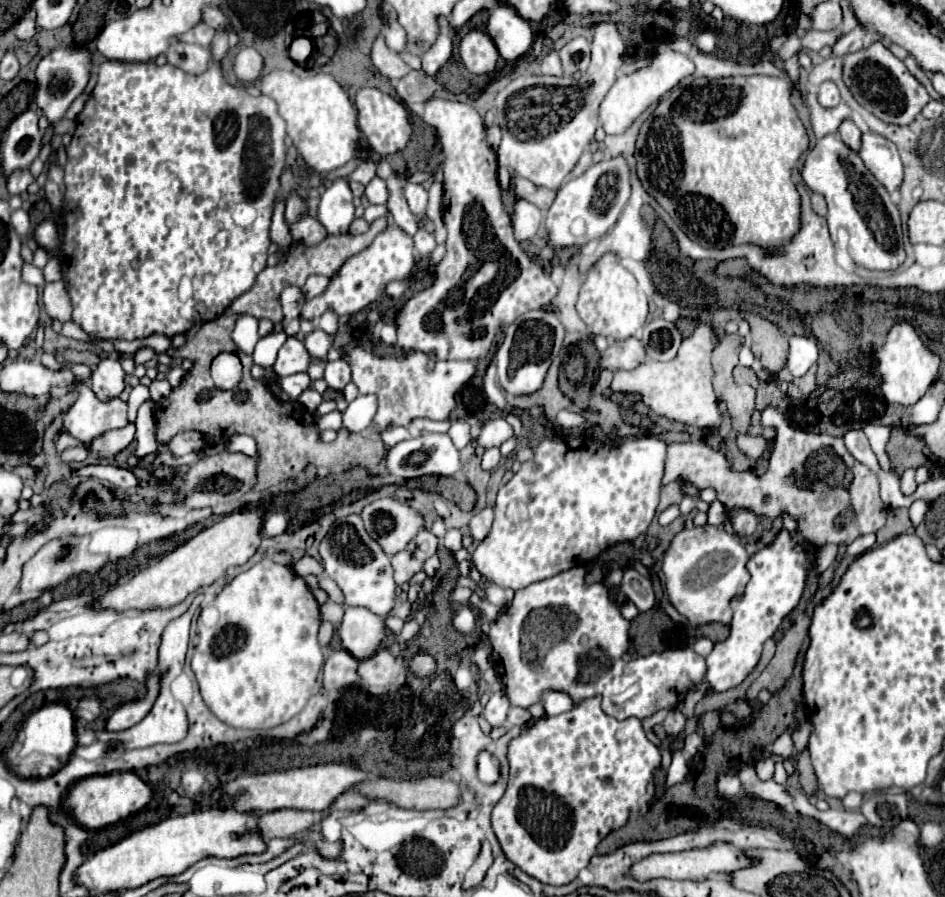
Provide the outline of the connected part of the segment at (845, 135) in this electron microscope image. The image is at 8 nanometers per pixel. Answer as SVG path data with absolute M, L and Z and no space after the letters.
M844 119L844 123L842 123L840 129L838 129L838 135L840 135L840 139L842 139L848 147L852 147L854 151L858 151L858 147L860 147L860 129L856 127L854 121Z

